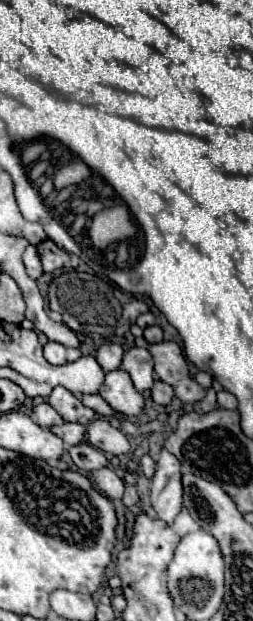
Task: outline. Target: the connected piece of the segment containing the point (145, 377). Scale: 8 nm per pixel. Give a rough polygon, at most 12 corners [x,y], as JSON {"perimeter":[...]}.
{"perimeter":[[146,348],[124,354],[126,370],[136,390],[154,384],[154,362]]}

